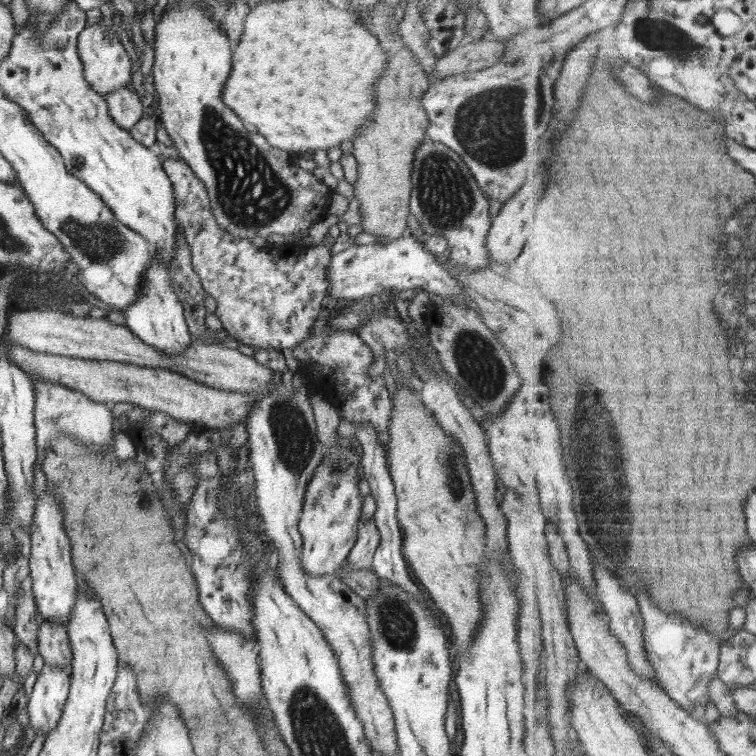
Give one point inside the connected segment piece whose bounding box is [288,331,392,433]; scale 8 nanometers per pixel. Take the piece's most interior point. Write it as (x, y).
(335, 365)

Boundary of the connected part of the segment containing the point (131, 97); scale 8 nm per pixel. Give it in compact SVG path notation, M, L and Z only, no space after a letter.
M127 86L106 93L104 97L112 121L122 129L130 132L130 129L142 119L142 102L136 92L130 91Z

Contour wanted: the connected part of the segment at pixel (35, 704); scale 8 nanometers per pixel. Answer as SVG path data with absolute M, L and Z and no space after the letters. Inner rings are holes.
M44 664L27 705L28 722L34 733L39 733L44 740L58 727L69 686L70 674L66 670Z

